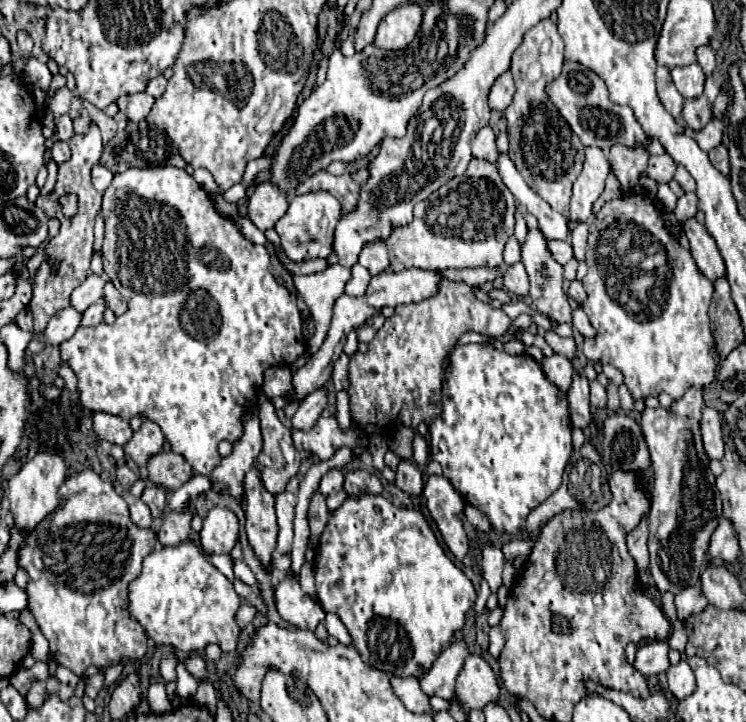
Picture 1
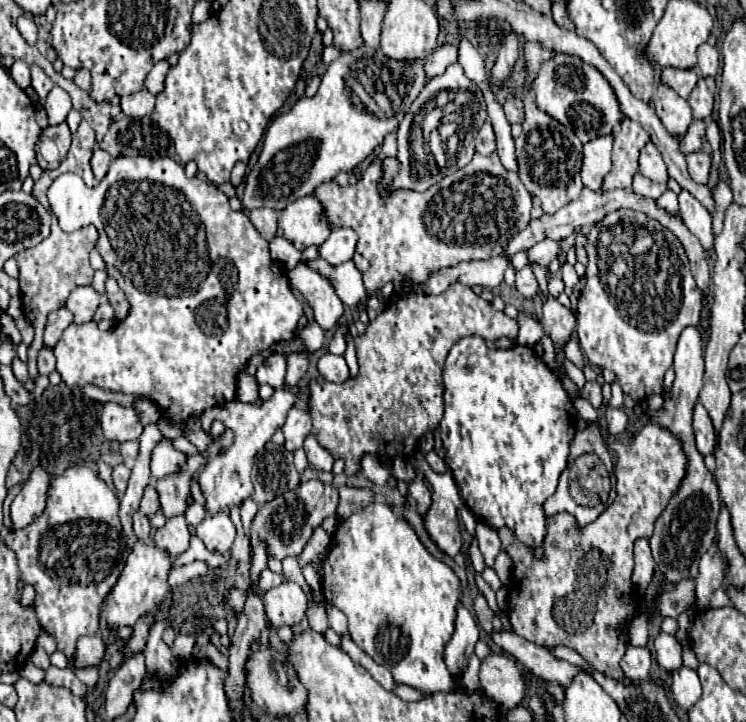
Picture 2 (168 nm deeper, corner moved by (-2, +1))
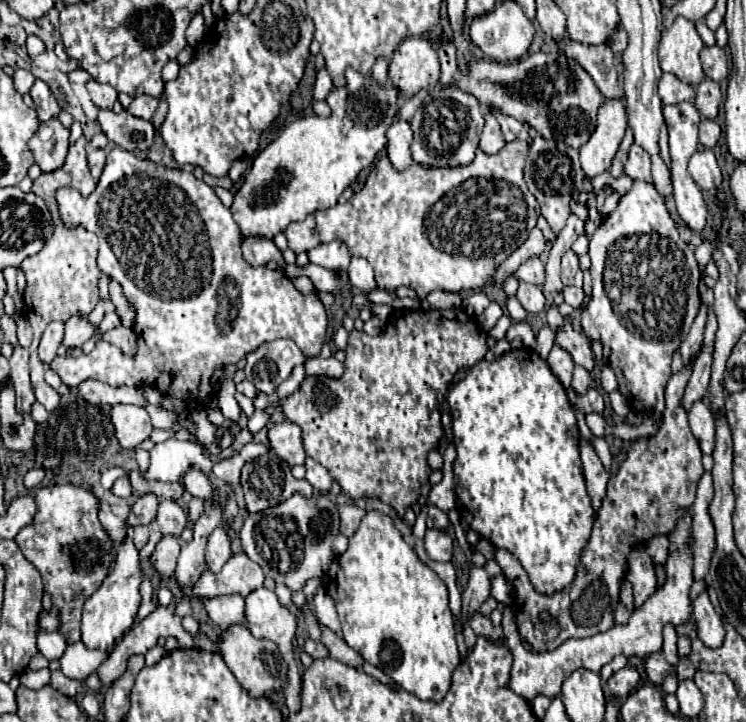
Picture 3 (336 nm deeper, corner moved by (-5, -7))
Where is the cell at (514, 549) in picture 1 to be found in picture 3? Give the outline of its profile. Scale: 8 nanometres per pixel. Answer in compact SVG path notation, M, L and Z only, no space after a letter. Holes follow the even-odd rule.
M486 560L480 568L470 568L468 586L462 592L462 618L466 620L466 614L478 612L483 602L490 596L490 583L494 576L502 574L500 566L494 560Z

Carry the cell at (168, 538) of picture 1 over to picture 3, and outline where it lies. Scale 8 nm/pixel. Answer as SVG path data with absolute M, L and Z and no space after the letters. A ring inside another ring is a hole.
M162 536L162 540L156 544L156 550L150 556L150 562L158 570L162 582L168 582L174 576L178 556L180 556L180 540Z

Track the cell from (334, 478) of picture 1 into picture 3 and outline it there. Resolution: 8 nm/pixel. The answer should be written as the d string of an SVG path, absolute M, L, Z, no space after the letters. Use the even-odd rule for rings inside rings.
M294 494L290 500L274 508L266 508L262 512L250 514L242 526L240 540L250 560L254 560L278 584L286 584L294 592L294 590L302 590L310 578L322 578L328 572L330 564L334 562L332 540L336 534L338 534L338 510L336 504L326 494L314 494L312 498Z

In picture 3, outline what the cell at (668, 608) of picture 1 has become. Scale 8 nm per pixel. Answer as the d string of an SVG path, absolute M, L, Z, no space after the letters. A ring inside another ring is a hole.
M704 472L698 490L696 490L696 500L692 504L692 518L694 518L694 528L692 528L692 550L694 550L694 578L702 580L708 574L710 558L716 548L714 542L714 524L708 514L708 506L712 500L714 488L712 488L712 476L710 472Z

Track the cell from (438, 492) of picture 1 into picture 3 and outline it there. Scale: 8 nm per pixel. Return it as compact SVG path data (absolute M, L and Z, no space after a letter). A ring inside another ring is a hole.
M426 530L424 548L428 556L436 562L450 562L452 558L452 538L442 530Z

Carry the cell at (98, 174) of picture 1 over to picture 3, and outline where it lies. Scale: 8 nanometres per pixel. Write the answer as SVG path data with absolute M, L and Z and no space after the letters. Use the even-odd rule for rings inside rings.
M90 150L88 152L88 168L90 168L94 182L100 178L104 162L106 162L106 150Z

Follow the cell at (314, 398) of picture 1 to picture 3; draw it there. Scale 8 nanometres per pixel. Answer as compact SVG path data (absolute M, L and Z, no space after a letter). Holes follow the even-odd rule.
M280 422L268 428L268 446L270 450L288 466L302 464L306 454L302 446L302 430L292 422Z

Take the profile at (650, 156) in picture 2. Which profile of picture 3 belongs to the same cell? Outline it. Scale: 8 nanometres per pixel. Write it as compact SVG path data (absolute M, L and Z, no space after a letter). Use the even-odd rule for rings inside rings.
M638 144L630 146L624 172L634 180L646 180L646 182L652 180L650 178L650 156Z

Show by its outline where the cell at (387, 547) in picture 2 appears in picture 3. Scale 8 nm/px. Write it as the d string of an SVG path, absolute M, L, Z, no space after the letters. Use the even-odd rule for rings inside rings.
M376 510L366 512L358 532L350 538L348 550L332 564L330 576L336 584L334 604L346 644L366 662L380 668L400 688L420 700L440 702L450 688L454 668L460 664L460 652L454 636L454 616L448 606L448 590L438 574L418 560L416 552L404 542L390 516Z

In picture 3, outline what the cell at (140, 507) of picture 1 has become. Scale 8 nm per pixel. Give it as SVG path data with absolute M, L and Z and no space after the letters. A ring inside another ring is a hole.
M136 526L132 532L130 532L130 538L134 542L134 546L138 550L142 550L142 546L148 542L148 536L150 536L150 528L148 526Z

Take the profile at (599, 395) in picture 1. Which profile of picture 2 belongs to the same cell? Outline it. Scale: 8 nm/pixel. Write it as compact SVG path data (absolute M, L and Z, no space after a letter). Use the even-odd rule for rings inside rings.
M587 382L581 388L581 396L587 398L593 404L593 408L599 408L601 402L603 402L603 398L601 398L601 386L597 382Z

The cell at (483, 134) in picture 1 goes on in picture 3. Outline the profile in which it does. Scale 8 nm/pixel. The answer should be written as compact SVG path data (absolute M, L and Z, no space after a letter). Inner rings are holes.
M486 112L484 114L484 130L482 130L482 134L480 134L480 148L486 152L486 154L496 154L496 152L500 152L500 148L506 144L504 142L504 136L502 136L502 132L500 132L500 124L498 124L498 120L490 114L490 112Z

